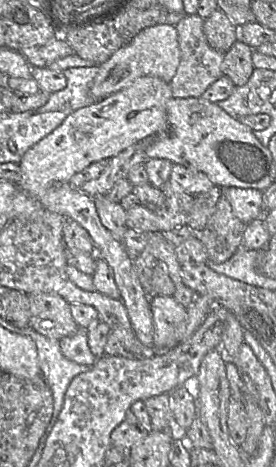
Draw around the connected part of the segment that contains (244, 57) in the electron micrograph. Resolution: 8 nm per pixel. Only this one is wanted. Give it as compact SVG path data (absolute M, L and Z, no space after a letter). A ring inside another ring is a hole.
M238 40L230 50L225 53L221 70L223 75L228 77L236 88L245 86L254 71L252 63L254 51L250 46Z

